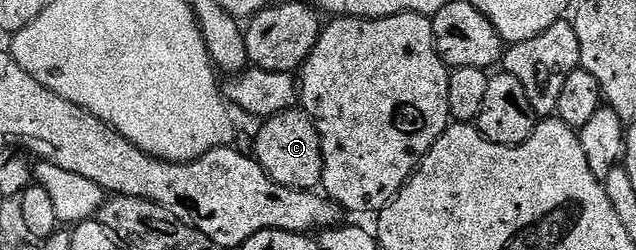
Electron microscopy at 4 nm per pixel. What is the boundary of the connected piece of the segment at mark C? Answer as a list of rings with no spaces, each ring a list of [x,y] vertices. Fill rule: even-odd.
[[[294,108],[264,119],[260,123],[261,131],[257,134],[257,143],[252,153],[271,180],[296,190],[316,191],[321,186],[323,176],[323,152],[321,151],[321,133],[309,115],[300,108]]]

